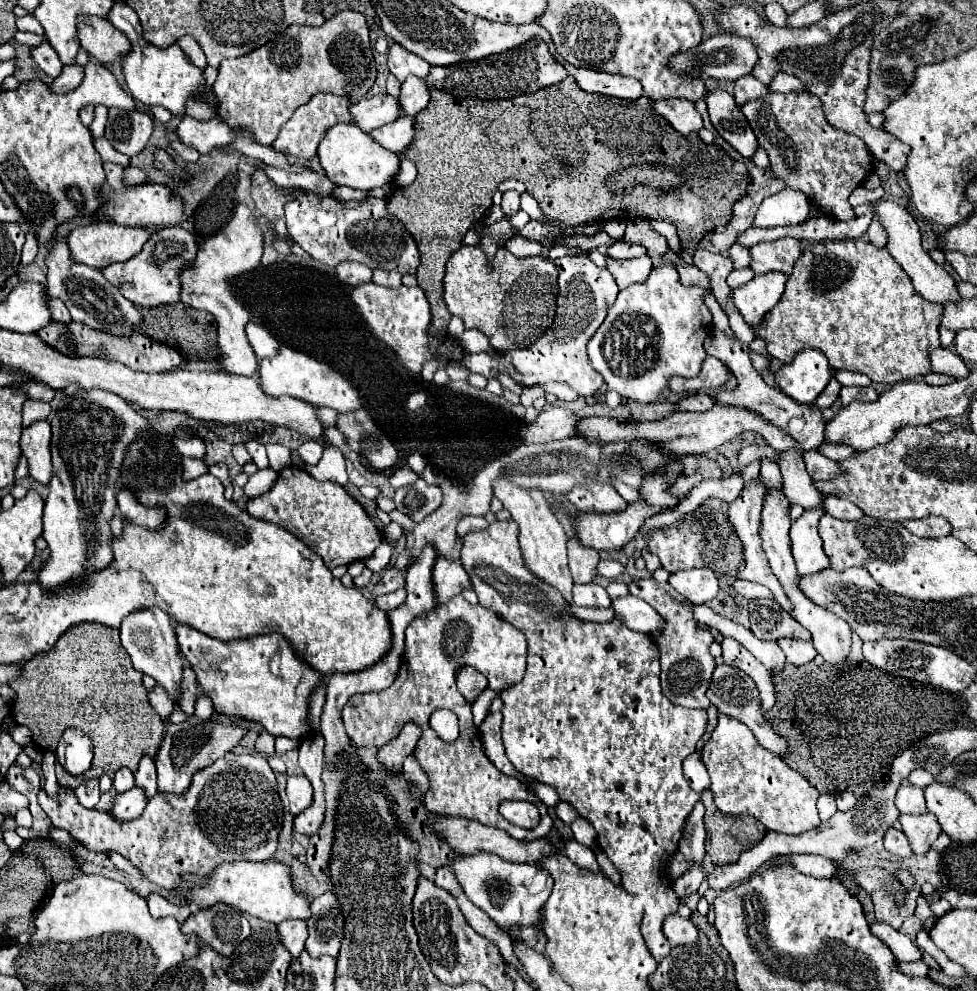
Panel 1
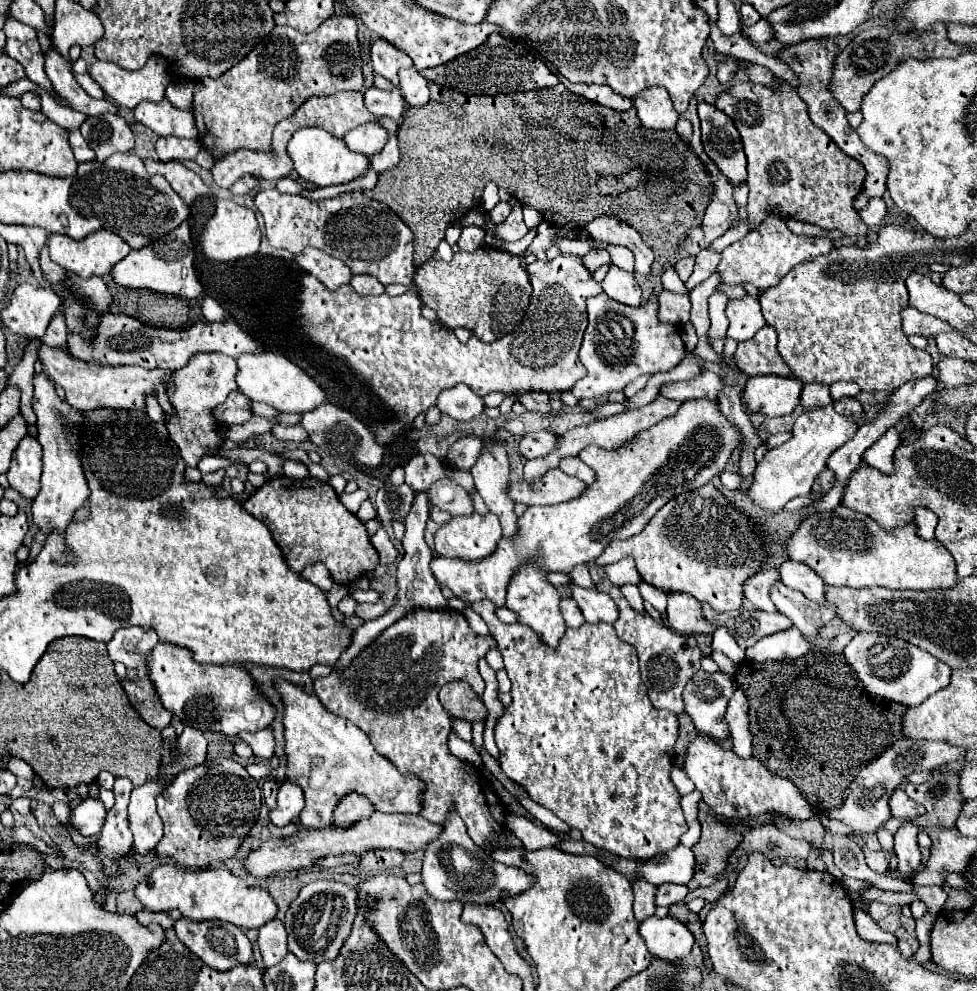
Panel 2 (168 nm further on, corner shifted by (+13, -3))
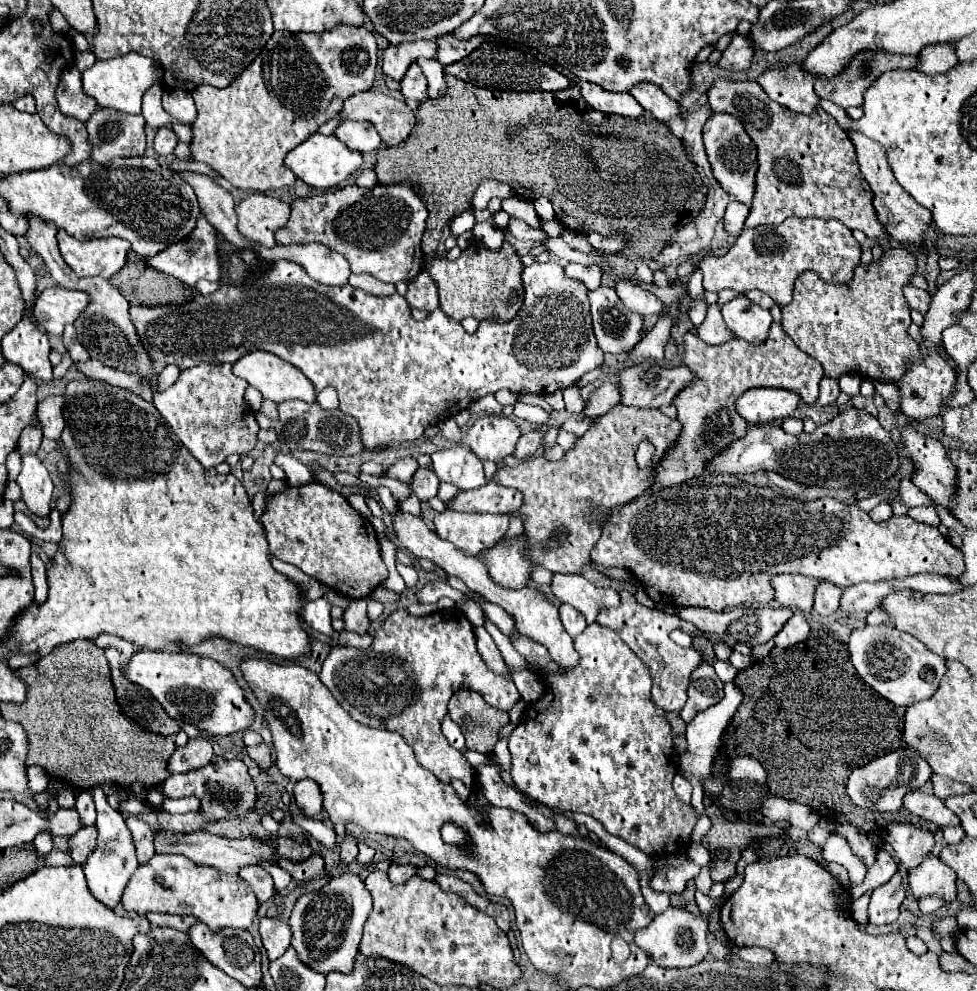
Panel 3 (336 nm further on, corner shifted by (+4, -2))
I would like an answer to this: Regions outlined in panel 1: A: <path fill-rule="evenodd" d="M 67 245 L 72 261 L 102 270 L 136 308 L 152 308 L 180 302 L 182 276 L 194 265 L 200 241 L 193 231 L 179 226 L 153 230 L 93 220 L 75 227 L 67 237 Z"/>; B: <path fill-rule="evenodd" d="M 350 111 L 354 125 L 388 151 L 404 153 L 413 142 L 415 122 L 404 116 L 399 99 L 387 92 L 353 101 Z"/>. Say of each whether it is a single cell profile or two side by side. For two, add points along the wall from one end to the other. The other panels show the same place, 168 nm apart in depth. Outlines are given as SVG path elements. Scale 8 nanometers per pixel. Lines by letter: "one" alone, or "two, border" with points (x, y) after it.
A: two, border (153, 230), (140, 251), (124, 261), (112, 262), (102, 270)
B: two, border (403, 116), (377, 126), (368, 133)

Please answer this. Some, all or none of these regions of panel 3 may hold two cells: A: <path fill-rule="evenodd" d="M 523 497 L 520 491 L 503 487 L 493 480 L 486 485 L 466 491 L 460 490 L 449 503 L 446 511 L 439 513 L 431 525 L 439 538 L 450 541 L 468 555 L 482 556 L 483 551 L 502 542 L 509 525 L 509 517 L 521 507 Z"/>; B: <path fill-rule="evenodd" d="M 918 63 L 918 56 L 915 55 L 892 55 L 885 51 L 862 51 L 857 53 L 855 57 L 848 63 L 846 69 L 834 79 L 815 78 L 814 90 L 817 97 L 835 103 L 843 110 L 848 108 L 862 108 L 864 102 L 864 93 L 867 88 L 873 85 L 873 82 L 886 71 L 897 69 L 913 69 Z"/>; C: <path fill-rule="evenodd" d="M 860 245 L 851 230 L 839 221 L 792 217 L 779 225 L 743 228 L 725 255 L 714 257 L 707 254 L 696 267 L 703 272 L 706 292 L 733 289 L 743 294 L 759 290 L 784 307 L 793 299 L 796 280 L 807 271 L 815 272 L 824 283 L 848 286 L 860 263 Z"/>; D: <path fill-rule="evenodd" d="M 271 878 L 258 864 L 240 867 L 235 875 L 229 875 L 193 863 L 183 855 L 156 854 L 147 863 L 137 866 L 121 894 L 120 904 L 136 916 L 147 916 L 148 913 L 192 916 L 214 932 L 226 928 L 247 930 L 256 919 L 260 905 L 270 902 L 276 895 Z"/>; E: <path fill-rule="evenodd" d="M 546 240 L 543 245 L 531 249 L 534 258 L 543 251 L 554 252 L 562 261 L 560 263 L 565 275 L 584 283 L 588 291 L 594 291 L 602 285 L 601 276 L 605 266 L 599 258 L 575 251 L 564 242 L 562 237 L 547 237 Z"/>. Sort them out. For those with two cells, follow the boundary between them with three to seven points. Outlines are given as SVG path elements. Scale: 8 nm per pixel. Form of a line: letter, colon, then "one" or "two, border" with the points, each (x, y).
A: two, border (447, 509), (464, 512), (504, 512), (510, 514)
B: one
C: one
D: two, border (235, 874), (246, 882), (254, 893), (259, 906)
E: two, border (564, 267), (569, 261), (579, 262), (586, 266), (595, 264), (602, 272)

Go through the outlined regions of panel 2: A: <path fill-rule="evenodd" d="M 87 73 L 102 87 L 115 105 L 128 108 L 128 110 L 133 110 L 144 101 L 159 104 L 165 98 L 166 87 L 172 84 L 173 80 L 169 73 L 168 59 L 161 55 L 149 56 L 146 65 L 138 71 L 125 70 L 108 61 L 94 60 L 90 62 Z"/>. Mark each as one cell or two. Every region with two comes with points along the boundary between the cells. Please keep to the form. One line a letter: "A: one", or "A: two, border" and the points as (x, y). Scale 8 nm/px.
A: one

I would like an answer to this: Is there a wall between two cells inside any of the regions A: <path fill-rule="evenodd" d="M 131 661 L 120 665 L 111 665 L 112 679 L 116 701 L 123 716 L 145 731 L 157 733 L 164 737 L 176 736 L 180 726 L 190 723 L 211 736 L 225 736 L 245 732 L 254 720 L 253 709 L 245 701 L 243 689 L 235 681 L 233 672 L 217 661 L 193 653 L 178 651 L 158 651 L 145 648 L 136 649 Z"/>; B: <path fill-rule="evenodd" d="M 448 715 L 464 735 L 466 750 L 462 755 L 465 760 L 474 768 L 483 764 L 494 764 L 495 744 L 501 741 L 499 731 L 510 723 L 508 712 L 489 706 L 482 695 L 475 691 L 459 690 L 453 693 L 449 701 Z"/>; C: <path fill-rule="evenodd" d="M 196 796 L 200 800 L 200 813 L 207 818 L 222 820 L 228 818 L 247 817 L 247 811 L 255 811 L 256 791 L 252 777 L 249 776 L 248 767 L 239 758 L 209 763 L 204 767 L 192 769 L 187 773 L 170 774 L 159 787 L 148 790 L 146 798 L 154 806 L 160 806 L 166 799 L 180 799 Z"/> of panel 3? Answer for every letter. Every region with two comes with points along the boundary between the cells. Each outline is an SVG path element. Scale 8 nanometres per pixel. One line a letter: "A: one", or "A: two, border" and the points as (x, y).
A: two, border (123, 665), (121, 668), (123, 673), (131, 681), (142, 686), (180, 725)
B: two, border (466, 749), (477, 750), (485, 755), (493, 756)
C: one

